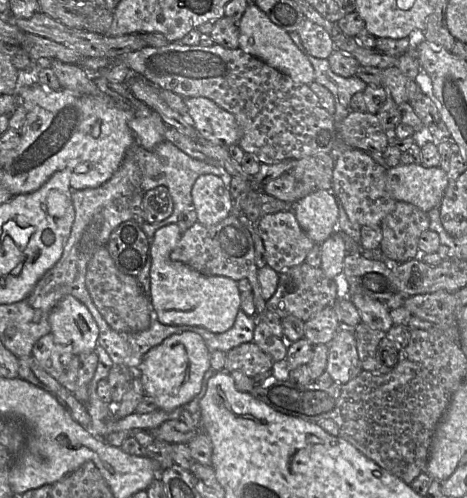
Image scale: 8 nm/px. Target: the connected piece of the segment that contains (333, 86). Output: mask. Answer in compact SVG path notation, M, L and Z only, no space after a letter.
M290 32L289 36L311 62L315 72L314 82L326 87L333 94L335 101L333 117L337 129L337 124L340 124L353 111L351 107L352 96L355 93L363 92L368 84L357 76L345 78L335 74L330 69L328 59L319 59L308 54L297 32Z

